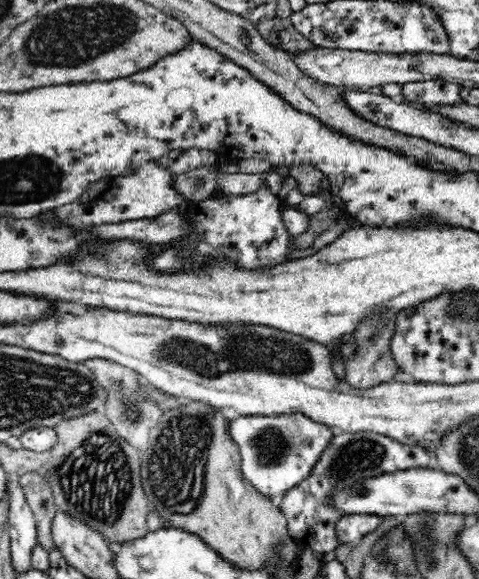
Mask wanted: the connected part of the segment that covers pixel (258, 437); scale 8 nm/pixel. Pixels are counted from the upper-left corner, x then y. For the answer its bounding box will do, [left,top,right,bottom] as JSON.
[229,413,336,498]

